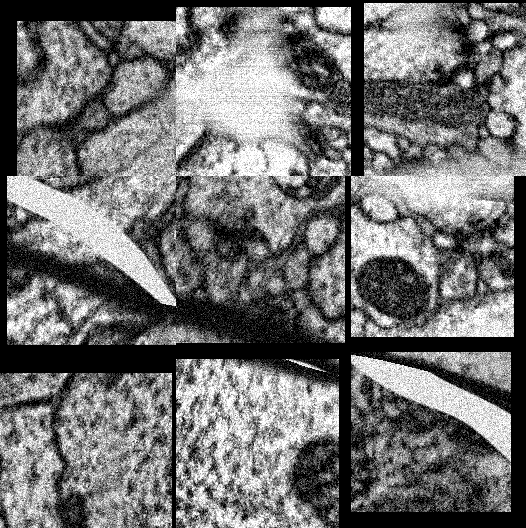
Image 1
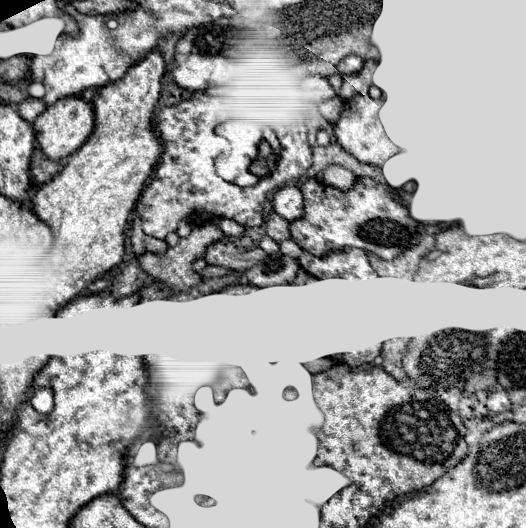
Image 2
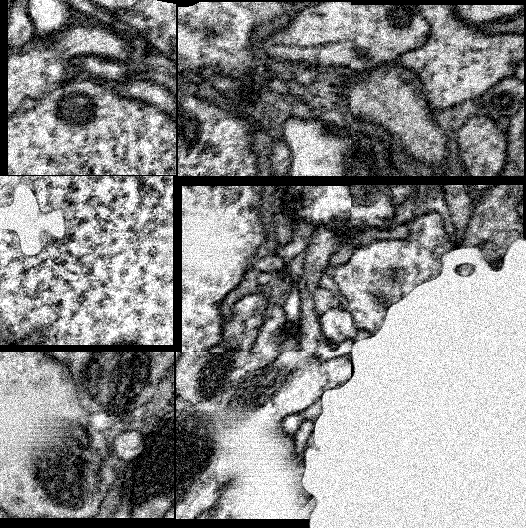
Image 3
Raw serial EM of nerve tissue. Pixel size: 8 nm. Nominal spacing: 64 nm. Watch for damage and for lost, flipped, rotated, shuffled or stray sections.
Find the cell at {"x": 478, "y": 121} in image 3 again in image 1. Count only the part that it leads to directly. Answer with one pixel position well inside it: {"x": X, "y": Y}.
{"x": 137, "y": 82}

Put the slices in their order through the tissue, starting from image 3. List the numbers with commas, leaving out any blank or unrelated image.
3, 2, 1

